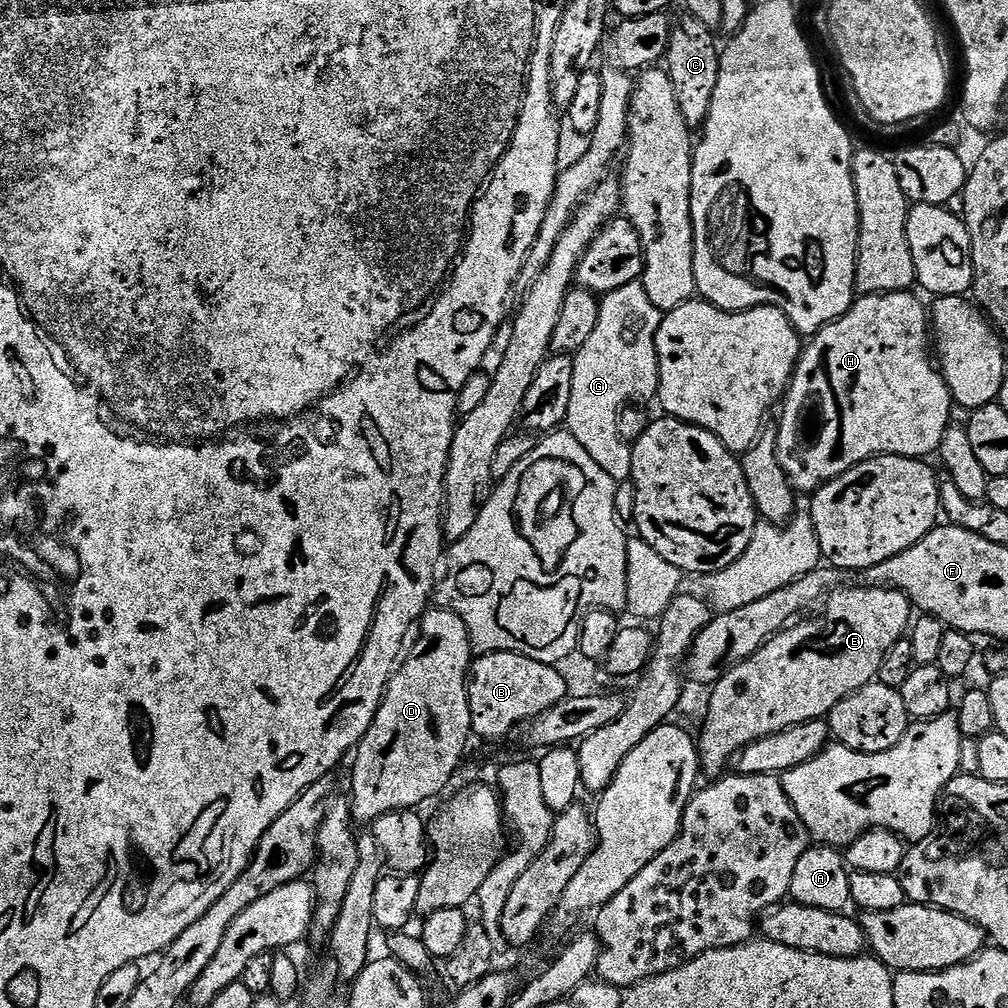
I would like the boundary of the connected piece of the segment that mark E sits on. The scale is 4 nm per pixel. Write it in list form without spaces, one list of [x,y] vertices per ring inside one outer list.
[[[887,588],[844,591],[837,591],[823,605],[824,616],[813,615],[811,618],[801,619],[778,635],[771,636],[756,653],[746,658],[746,662],[729,668],[721,680],[711,685],[709,710],[702,719],[704,729],[700,736],[698,732],[700,767],[705,773],[708,771],[712,778],[719,777],[725,771],[723,768],[727,764],[729,767],[747,744],[775,732],[793,728],[807,720],[827,717],[832,708],[842,702],[842,698],[854,694],[859,688],[873,683],[879,677],[882,658],[886,658],[894,642],[905,639],[913,623],[912,604],[900,593]]]

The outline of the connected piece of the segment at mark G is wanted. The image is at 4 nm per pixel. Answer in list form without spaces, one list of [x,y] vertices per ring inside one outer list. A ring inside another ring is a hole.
[[[640,280],[607,293],[600,300],[598,326],[586,346],[574,357],[574,386],[566,431],[582,442],[582,450],[617,482],[632,478],[632,449],[620,444],[620,411],[631,400],[648,400],[660,391],[660,367],[656,357],[656,335],[662,313],[650,302]]]

